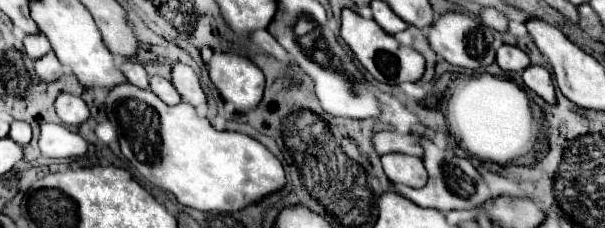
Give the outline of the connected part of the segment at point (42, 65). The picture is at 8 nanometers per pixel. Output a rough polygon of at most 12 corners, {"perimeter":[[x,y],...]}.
{"perimeter":[[50,50],[36,60],[42,80],[58,80],[62,64]]}

